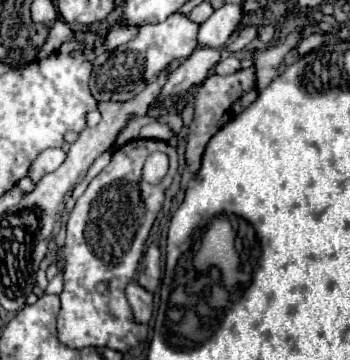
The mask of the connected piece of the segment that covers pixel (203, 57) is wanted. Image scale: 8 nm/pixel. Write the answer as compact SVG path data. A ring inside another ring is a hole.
M198 46L174 72L168 76L166 84L162 86L158 100L178 96L182 90L190 90L196 84L202 84L208 72L218 64L220 52L210 46Z

